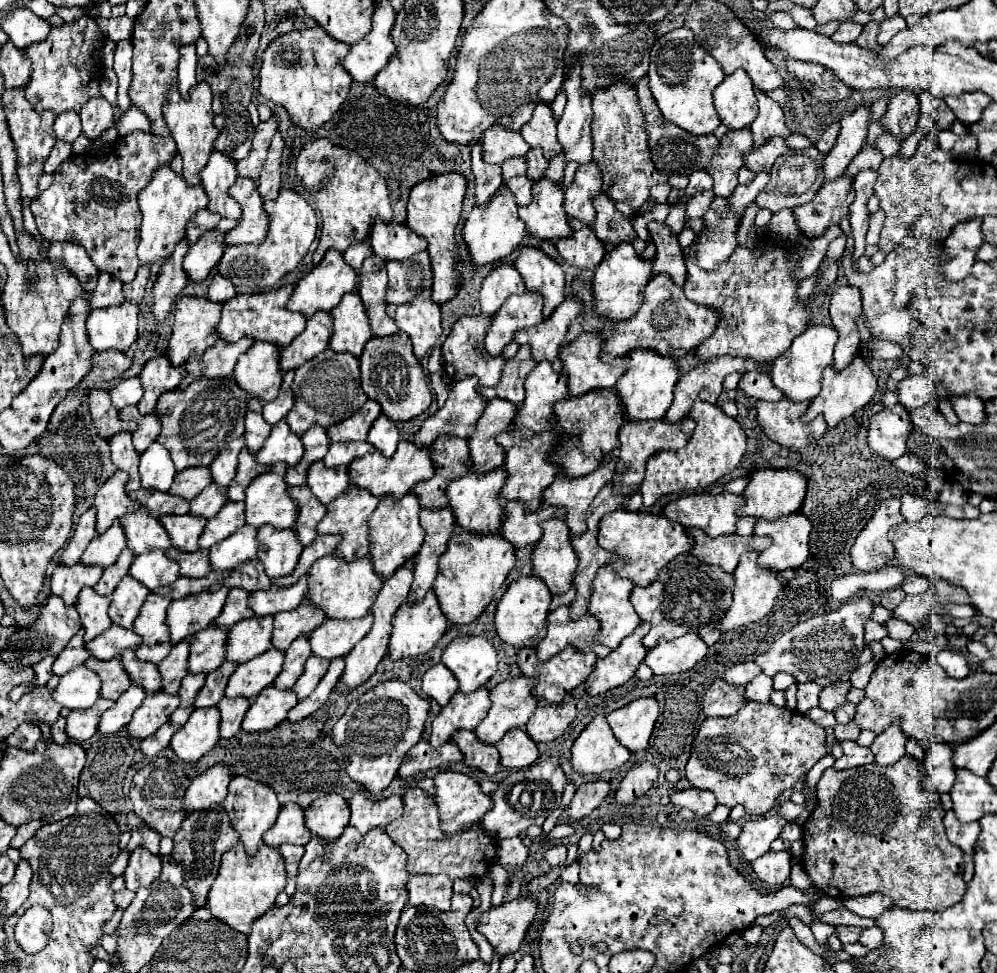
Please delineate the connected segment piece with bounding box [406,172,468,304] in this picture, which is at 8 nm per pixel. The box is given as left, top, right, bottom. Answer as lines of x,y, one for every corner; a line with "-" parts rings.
438,174
430,176
424,182
418,182
408,198
408,220
406,224
420,236
428,240
428,254
432,260
434,284
432,284
432,300
436,304
444,304
452,300
458,292
458,260
456,260
456,226
462,214
462,202
468,190
468,178
464,174

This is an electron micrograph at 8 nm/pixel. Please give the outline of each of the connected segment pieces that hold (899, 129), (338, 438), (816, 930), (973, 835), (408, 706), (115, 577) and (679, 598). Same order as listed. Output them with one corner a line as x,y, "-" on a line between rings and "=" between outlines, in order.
900,90
896,92
896,96
892,96
882,124
888,128
890,134
904,140
916,130
918,120
920,120
918,98
906,90
=
366,400
360,412
352,414
352,418
346,418
344,422
338,422
336,426
328,428
328,436
332,442
356,442
366,440
366,434
372,426
372,422
380,416
380,404
374,400
=
815,919
811,930
818,944
821,945
826,951
831,951
830,946
825,941
827,941
828,938
834,933
835,927
=
946,810
944,816
944,826
948,840
956,846
960,846
966,854
966,868
964,868
964,882
968,884
974,874
974,864
972,864
972,850
980,834
980,822
960,822
952,810
=
402,680
380,682
354,700
332,730
334,744
344,752
348,776
372,794
380,794
398,774
408,750
422,738
428,714
430,702
=
124,548
124,550
122,550
122,554
118,556
118,560
116,560
110,568
106,568
106,570
104,570
104,574
102,574
100,582
94,586
94,590
96,590
98,594
112,596
112,592
114,592
114,588
118,586
118,582
122,580
122,576
124,576
124,574
128,574
132,560
134,560
132,550
=
690,552
676,556
664,570
660,570
660,576
656,582
652,582
646,588
634,588
630,602
636,608
640,620
646,620
652,624
652,630
644,636
642,644
646,648
654,648
658,644
658,638
678,638
682,634
700,630
706,624
720,622
720,618
726,614
728,606
732,604
732,586
734,586
732,574
720,570
720,566
704,566
704,562
696,562

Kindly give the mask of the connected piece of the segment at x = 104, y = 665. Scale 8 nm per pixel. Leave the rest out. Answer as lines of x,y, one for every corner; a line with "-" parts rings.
120,656
112,658
108,662
100,662
98,658
88,658
86,666
92,668
94,672
98,672
100,680
102,680
102,688
100,688
100,696
102,698
110,698
110,700
118,700
122,692
126,692
130,688
132,682
128,682
128,674
124,674
124,666
120,666

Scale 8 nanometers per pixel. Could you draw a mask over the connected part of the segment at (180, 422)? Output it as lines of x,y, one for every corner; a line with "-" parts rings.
196,378
188,388
168,390
156,404
162,422
158,442
168,448
176,470
190,466
210,466
230,440
244,434
244,410
250,396
236,386
234,378

